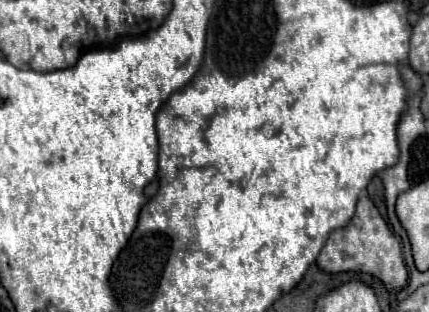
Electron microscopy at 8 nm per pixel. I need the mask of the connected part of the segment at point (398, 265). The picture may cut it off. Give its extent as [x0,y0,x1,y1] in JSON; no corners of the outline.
[316,195,408,291]

